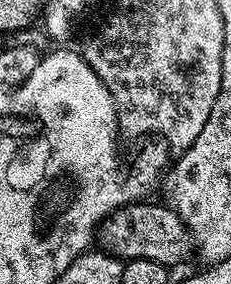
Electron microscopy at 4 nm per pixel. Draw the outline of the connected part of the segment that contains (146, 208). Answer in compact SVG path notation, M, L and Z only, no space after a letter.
M153 201L135 202L112 214L99 226L97 241L106 252L122 261L149 259L151 262L174 267L193 253L193 242L183 221L174 209L166 204L155 205Z

